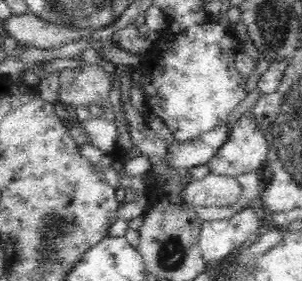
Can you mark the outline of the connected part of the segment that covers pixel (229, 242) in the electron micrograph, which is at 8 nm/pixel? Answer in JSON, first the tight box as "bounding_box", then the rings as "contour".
{"bounding_box":[199,208,262,264],"contour":[[[244,208],[229,219],[202,222],[199,246],[204,262],[210,264],[226,261],[242,245],[259,237],[258,227],[262,223],[257,211],[251,208]]]}

